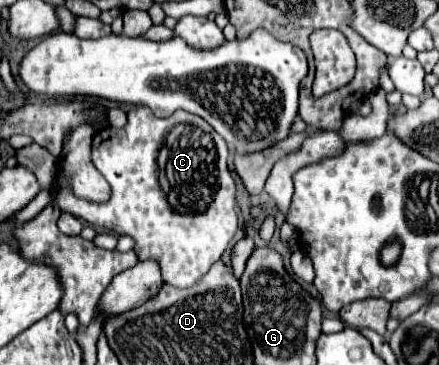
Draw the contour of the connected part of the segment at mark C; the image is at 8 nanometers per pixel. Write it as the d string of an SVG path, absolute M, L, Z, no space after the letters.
M131 106L127 126L121 130L103 128L93 136L91 160L111 186L111 198L103 204L89 202L61 186L57 200L63 212L83 218L95 228L105 228L117 236L127 234L135 240L135 252L141 260L155 258L161 266L163 282L175 288L191 288L209 266L221 258L235 234L241 230L237 214L237 186L227 168L227 142L201 116L177 110L169 118L157 118L149 106Z

